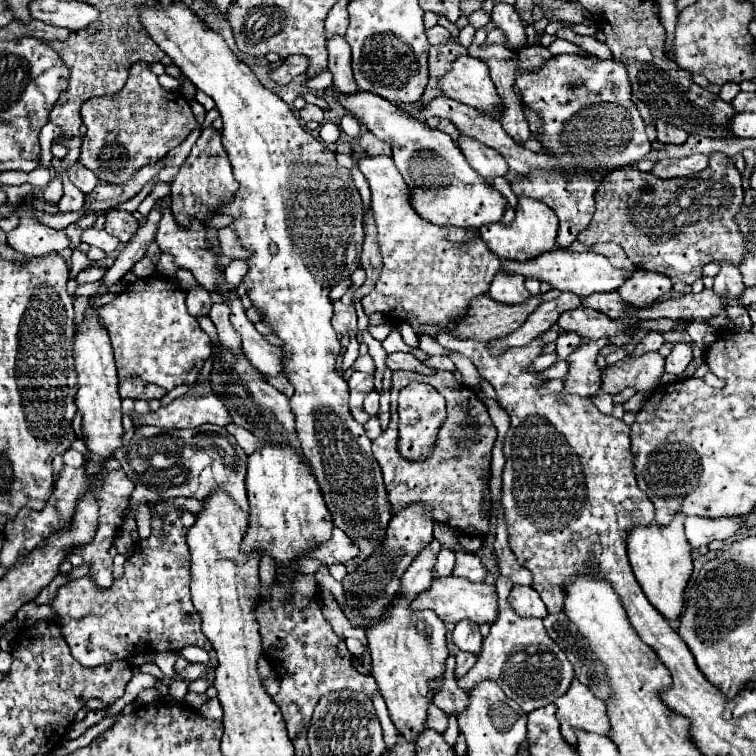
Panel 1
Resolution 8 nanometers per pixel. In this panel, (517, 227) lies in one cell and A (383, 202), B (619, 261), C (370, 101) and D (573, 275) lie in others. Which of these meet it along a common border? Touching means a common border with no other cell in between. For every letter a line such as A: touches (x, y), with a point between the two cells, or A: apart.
A: touches (488, 246)
B: apart
C: touches (487, 223)
D: touches (528, 259)

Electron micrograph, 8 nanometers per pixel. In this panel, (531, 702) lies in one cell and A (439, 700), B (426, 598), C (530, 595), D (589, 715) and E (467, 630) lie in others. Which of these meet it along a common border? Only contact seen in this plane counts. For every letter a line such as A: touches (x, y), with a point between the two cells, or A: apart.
A: touches (460, 688)
B: touches (497, 603)
C: touches (515, 611)
D: touches (565, 693)
E: touches (481, 648)

